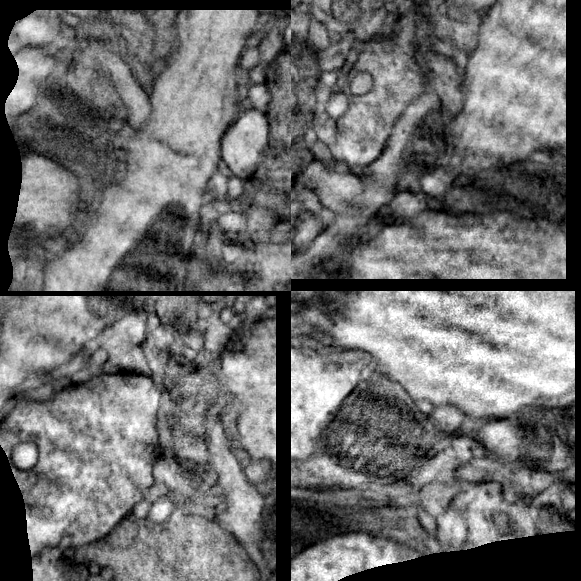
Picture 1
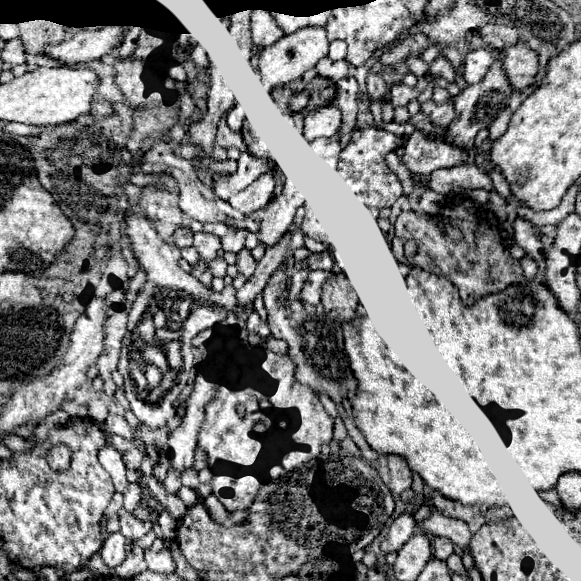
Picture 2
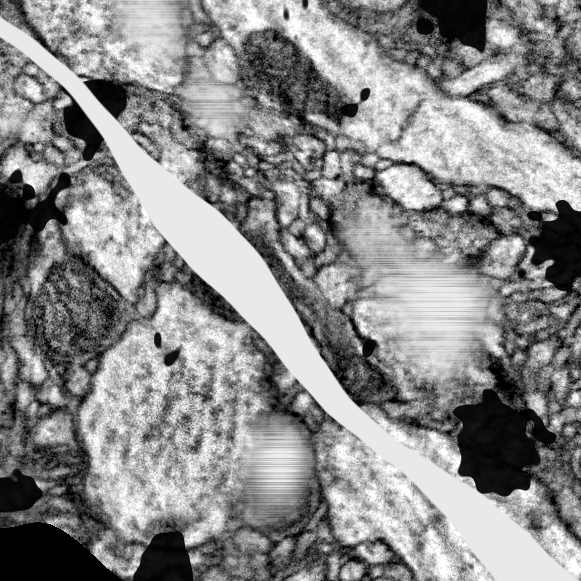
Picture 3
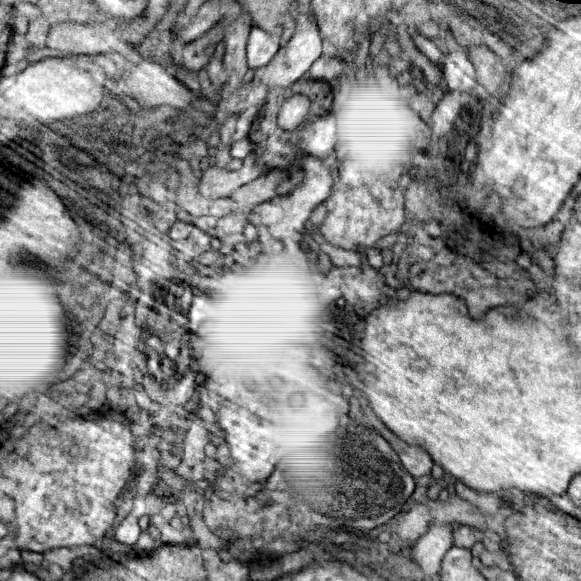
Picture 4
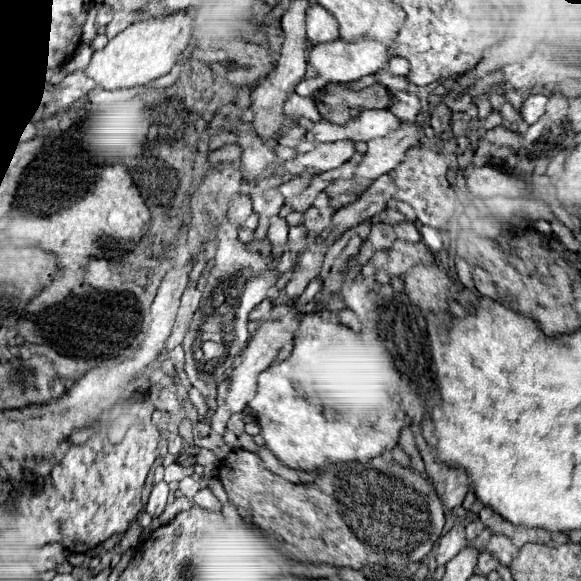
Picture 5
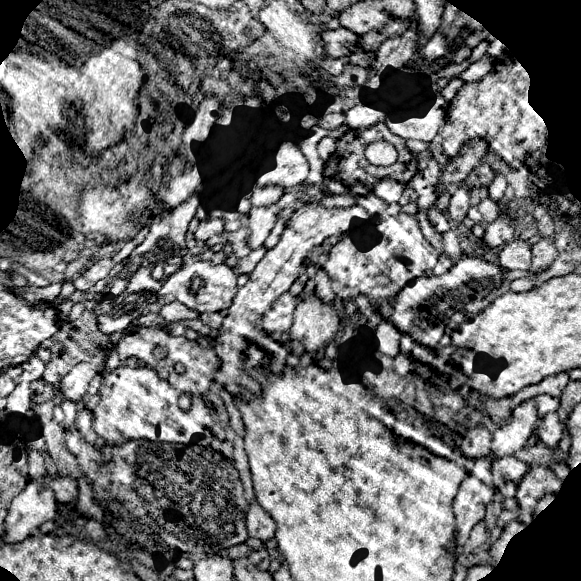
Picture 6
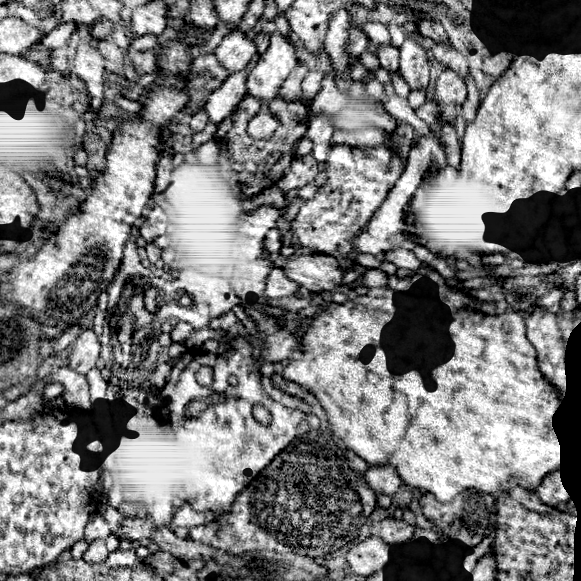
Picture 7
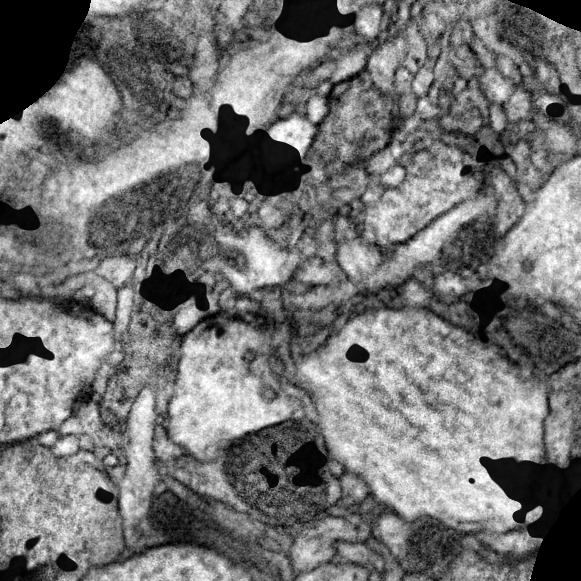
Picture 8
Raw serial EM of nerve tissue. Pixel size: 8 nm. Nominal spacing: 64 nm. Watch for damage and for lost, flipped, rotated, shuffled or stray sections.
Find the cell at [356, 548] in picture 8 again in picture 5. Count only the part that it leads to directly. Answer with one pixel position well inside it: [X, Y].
[486, 563]

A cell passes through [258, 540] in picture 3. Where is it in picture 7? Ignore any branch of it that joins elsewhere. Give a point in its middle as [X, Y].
[551, 299]

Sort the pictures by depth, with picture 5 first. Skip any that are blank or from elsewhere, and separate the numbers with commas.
5, 2, 4, 6, 7, 8, 1, 3

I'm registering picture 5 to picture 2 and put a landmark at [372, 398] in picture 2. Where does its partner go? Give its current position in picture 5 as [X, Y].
[447, 407]

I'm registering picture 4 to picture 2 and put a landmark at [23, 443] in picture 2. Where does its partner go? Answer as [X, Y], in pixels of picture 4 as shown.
[42, 437]

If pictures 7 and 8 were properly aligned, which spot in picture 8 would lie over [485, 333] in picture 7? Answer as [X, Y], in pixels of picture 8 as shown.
[509, 383]

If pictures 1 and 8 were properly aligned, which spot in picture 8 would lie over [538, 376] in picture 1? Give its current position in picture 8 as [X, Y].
[451, 493]

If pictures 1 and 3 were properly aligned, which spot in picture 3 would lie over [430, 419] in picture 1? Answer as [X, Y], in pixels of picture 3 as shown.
[81, 367]

